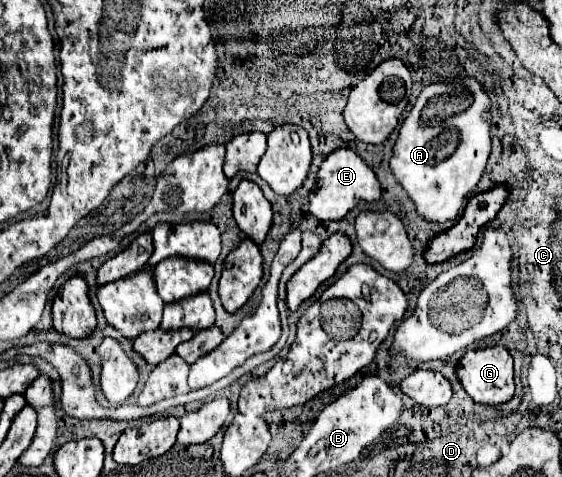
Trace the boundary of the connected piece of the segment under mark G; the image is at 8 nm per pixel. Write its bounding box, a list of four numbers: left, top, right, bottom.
[456,346,514,406]

